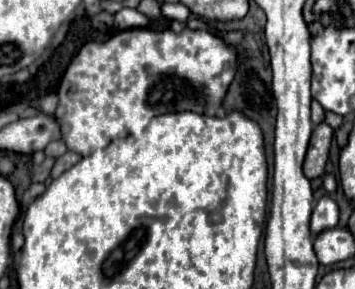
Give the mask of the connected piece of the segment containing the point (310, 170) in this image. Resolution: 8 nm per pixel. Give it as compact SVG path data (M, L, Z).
M321 122L311 136L309 142L309 150L305 156L305 164L303 164L303 172L309 180L317 178L323 174L327 158L329 158L329 148L331 148L331 140L333 140L333 128L327 122Z

